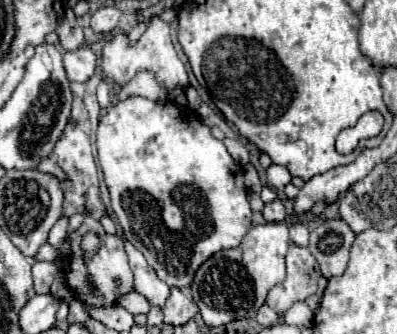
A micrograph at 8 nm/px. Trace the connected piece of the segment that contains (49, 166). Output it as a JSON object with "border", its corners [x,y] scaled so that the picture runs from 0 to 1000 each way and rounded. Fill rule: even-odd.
{"border":[[[121,473],[121,479],[111,479],[111,491],[101,491],[101,503],[96,509],[106,509],[106,515],[136,515],[146,533],[156,533],[156,539],[171,539],[171,521],[141,491],[141,473]]]}

